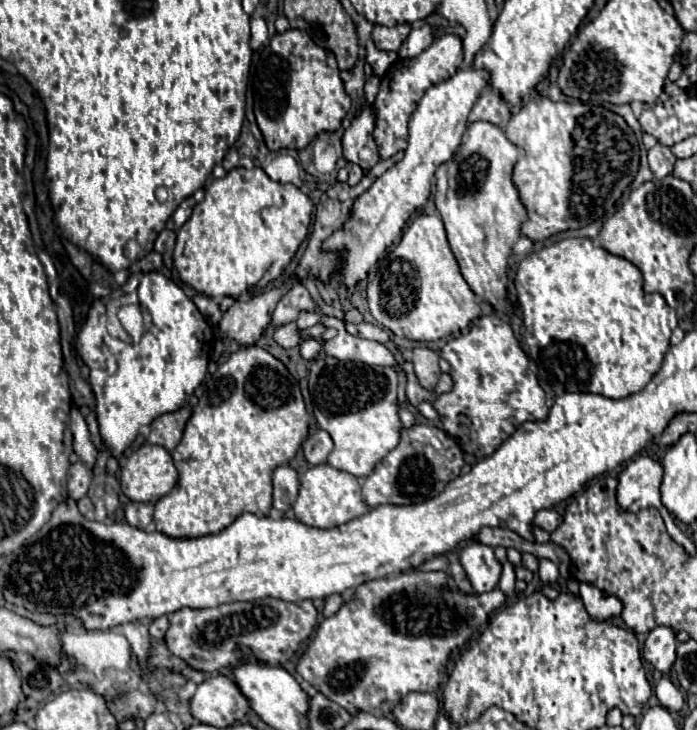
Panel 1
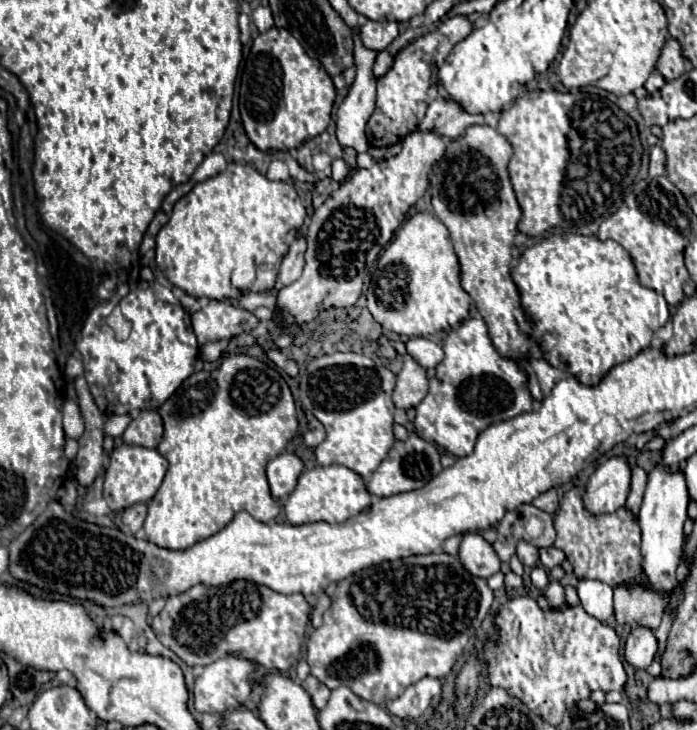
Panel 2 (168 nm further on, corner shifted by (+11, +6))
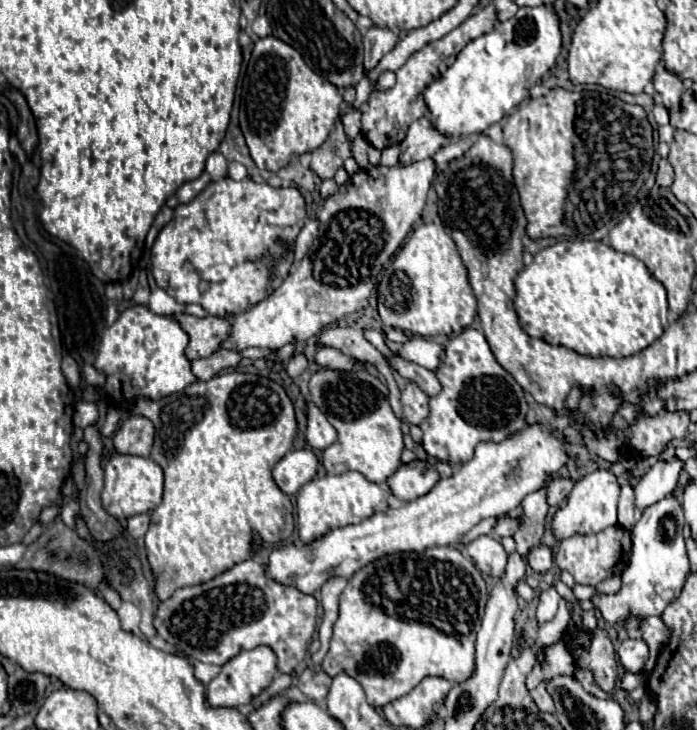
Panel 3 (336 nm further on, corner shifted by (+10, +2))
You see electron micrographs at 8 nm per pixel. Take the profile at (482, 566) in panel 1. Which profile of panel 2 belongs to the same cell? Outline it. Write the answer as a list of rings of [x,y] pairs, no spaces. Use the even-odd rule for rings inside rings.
[[[466,533],[460,545],[460,561],[464,567],[482,579],[492,577],[500,571],[500,557],[492,545],[480,533]]]

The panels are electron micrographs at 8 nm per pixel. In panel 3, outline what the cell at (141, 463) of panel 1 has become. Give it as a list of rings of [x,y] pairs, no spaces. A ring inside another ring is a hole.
[[[113,455],[105,465],[105,487],[101,493],[101,501],[113,517],[127,519],[131,515],[149,513],[161,503],[161,493],[163,493],[163,469],[151,457]]]

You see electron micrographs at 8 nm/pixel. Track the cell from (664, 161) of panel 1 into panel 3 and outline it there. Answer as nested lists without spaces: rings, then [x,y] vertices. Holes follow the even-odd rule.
[[[661,159],[661,161],[659,161],[659,171],[657,171],[655,183],[657,183],[659,187],[669,187],[669,185],[673,183],[673,167],[669,165],[667,159]]]

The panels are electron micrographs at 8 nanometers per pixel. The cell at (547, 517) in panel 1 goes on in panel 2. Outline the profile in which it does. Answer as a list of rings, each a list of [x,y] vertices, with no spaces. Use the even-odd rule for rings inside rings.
[[[548,489],[546,493],[542,493],[540,497],[536,497],[532,501],[532,505],[536,505],[538,509],[542,509],[546,513],[554,513],[558,509],[558,493],[556,493],[556,489]]]

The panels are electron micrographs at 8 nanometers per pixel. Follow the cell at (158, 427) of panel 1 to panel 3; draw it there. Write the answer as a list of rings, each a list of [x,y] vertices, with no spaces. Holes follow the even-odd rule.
[[[133,415],[123,421],[123,425],[115,431],[113,443],[117,453],[129,453],[129,455],[141,455],[149,457],[153,447],[155,429],[153,423],[147,417]]]

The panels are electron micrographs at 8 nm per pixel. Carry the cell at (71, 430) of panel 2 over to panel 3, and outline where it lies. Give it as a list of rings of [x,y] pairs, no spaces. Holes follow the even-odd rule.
[[[79,403],[75,407],[75,415],[73,415],[73,425],[75,427],[89,427],[93,421],[97,421],[97,405],[95,403]]]

